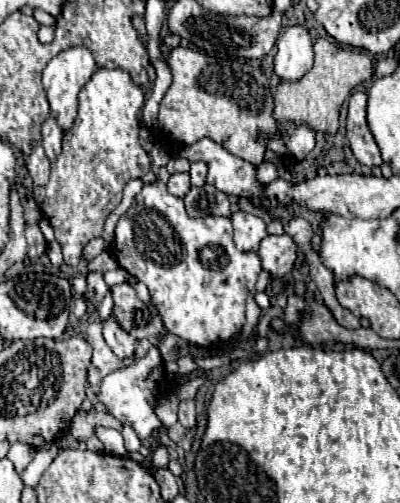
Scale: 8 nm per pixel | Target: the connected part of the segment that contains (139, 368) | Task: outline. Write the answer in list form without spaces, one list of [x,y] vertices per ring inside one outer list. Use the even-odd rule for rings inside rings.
[[[152,347],[138,363],[132,363],[120,371],[110,373],[100,385],[98,399],[104,403],[108,413],[112,413],[120,423],[130,425],[140,439],[148,439],[158,429],[162,429],[162,421],[154,415],[154,405],[150,405],[152,397],[162,395],[162,385],[164,385],[162,357],[158,348]]]

